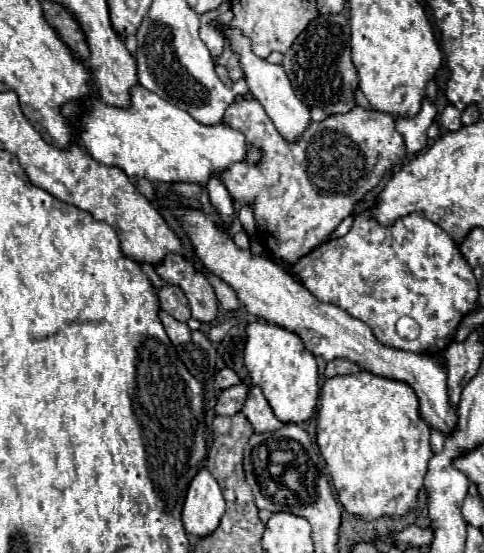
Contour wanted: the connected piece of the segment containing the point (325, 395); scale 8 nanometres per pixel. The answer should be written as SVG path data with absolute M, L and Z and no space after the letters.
M370 372L334 376L324 382L320 408L316 414L316 444L332 476L338 502L346 512L376 520L382 516L402 518L418 506L418 492L430 460L430 428L418 414L418 398L414 390L398 380L388 380Z

